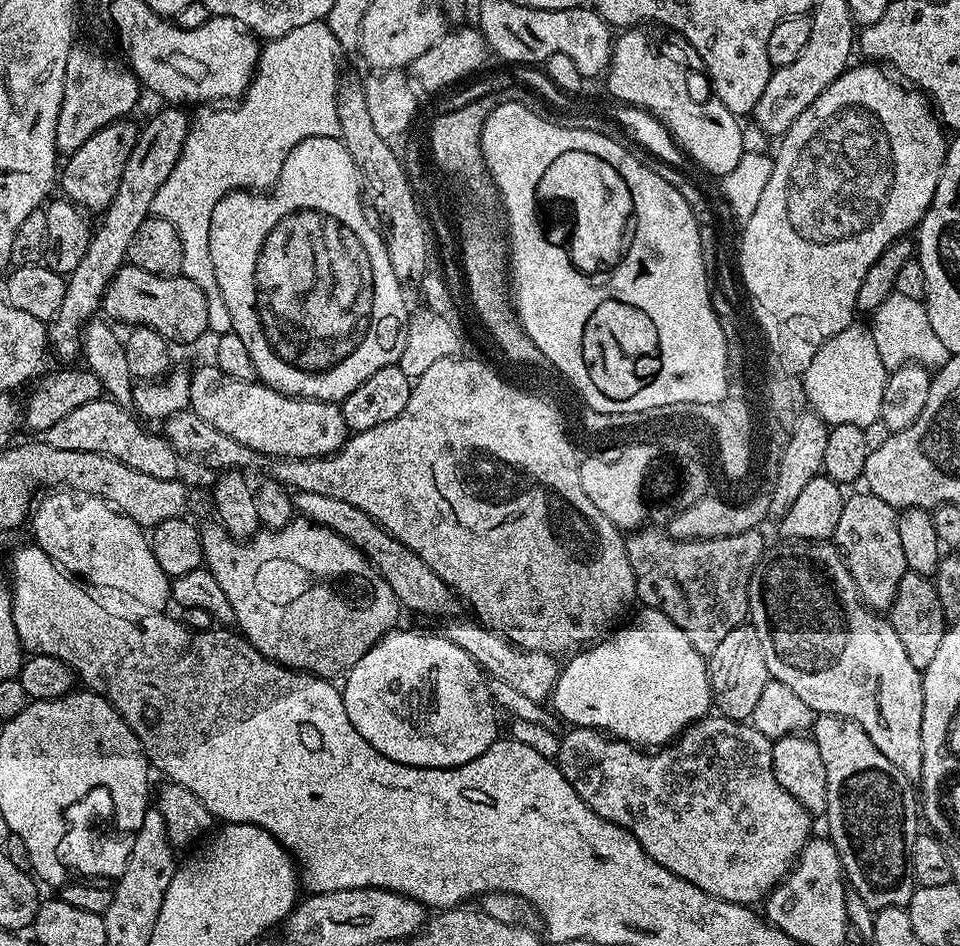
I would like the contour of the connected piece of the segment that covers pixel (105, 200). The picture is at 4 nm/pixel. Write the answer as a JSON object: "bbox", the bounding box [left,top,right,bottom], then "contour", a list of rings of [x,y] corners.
{"bbox":[58,122,130,214],"contour":[[[124,122],[107,124],[98,134],[94,134],[78,146],[63,161],[58,172],[58,188],[63,195],[85,213],[96,212],[102,214],[110,206],[114,194],[118,190],[118,182],[122,178],[122,170],[128,161],[130,151],[129,141],[124,141],[128,136],[128,128]]]}

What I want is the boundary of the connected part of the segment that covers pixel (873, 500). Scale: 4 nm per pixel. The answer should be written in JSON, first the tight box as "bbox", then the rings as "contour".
{"bbox":[835,494,908,614],"contour":[[[871,494],[849,495],[844,501],[842,518],[838,518],[835,547],[838,549],[857,597],[871,611],[884,614],[900,593],[900,583],[908,573],[906,554],[902,554],[902,538],[898,538],[897,509]]]}

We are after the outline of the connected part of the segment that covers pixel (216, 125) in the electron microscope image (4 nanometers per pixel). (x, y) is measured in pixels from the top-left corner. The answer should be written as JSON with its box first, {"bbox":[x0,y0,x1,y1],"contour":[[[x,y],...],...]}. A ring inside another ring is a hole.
{"bbox":[151,20,341,333],"contour":[[[324,20],[306,22],[306,26],[294,26],[294,30],[269,39],[261,51],[252,83],[239,103],[221,107],[224,108],[221,112],[200,112],[191,117],[180,157],[174,162],[174,170],[170,170],[169,177],[162,182],[162,186],[158,186],[158,192],[154,194],[151,215],[169,220],[178,230],[178,238],[182,238],[183,275],[198,282],[198,286],[202,286],[202,294],[206,294],[208,299],[206,310],[209,333],[232,331],[230,310],[222,298],[218,278],[214,278],[214,262],[210,262],[210,214],[214,214],[214,206],[218,206],[227,192],[244,190],[249,186],[275,184],[290,150],[294,150],[298,142],[319,136],[339,137],[336,55],[341,55],[341,52],[339,42]]]}

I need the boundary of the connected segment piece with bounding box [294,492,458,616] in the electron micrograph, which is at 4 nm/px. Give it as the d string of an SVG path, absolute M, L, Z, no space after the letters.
M296 492L294 508L303 519L334 530L350 541L358 551L363 552L380 571L380 577L387 582L390 590L394 590L407 611L409 608L412 612L425 612L428 616L444 616L455 610L457 593L414 550L391 536L366 510L358 510L358 506L350 506L350 502L345 500L313 492Z

